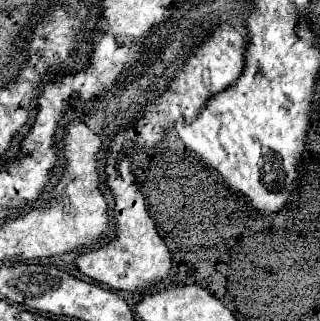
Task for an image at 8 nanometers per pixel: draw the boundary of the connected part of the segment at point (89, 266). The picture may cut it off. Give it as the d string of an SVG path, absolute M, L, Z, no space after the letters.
M115 163L115 167L109 167L107 171L111 171L111 169L113 169L113 173L107 173L109 177L107 177L105 185L111 191L113 201L115 201L115 207L113 207L115 239L111 239L109 243L101 245L101 247L83 251L75 259L75 267L85 277L105 283L111 289L143 293L173 273L171 253L165 247L165 243L161 241L155 221L149 217L149 211L145 211L145 195L141 195L141 187L137 187L137 183L133 183L133 179L129 179L129 175L121 175L121 171L117 171L117 163Z

